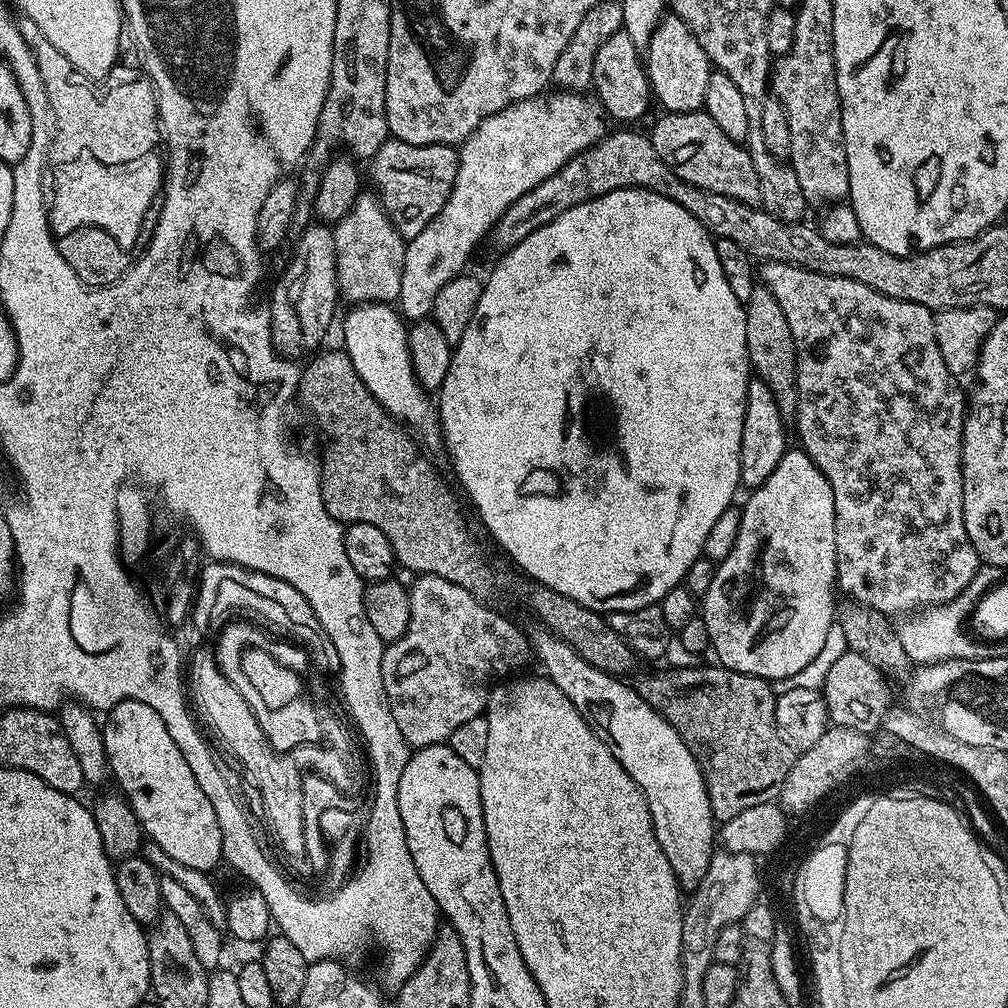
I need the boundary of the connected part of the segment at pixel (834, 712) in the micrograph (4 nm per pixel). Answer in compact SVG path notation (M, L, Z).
M849 650L830 666L822 695L828 707L828 718L833 725L848 727L850 731L872 734L884 717L886 702L890 699L888 692L889 677L881 672L878 665L870 662L862 653Z

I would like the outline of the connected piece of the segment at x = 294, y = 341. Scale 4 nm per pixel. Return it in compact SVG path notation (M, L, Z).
M323 222L309 223L299 233L296 257L284 268L280 281L272 288L272 344L277 353L288 358L300 358L303 352L312 354L321 347L324 335L332 324L332 311L338 301L336 287L336 247L332 228Z

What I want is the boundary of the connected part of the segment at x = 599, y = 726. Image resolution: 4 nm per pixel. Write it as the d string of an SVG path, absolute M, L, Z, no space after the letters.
M536 626L530 632L530 643L535 659L540 659L544 667L543 675L552 680L570 702L574 702L578 714L582 714L596 737L612 751L614 758L618 758L622 770L626 770L642 790L654 822L658 846L662 846L662 854L666 854L670 870L674 870L676 883L684 890L696 889L702 878L706 878L706 870L712 861L712 840L714 844L718 824L710 810L700 764L694 754L690 754L686 742L682 742L678 730L674 730L663 714L654 711L631 683L590 666L590 662L583 660L547 628Z

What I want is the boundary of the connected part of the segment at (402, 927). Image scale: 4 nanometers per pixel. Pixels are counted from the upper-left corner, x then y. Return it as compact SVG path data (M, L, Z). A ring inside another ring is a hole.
M196 731L186 732L176 745L178 750L184 752L186 766L190 766L198 786L202 786L202 794L210 798L210 806L214 806L214 814L218 814L218 826L222 830L222 846L224 847L223 859L229 860L248 879L247 883L260 892L262 898L266 898L266 906L270 906L272 922L278 929L279 935L294 942L296 949L309 962L329 958L348 958L344 956L354 955L367 942L368 935L372 935L384 951L385 982L392 987L392 990L399 989L401 984L406 983L414 974L416 967L428 955L428 949L431 948L432 941L436 938L436 930L442 920L430 890L426 890L426 882L418 878L418 870L414 866L414 858L410 858L410 850L400 848L400 884L351 884L348 879L345 879L341 883L341 888L333 896L324 896L321 900L307 900L300 890L280 880L280 876L276 876L276 872L268 868L268 860L264 860L260 852L257 852L257 845L253 843L252 836L249 836L244 816L240 814L239 807L233 804L233 798L226 791L225 784L221 783L220 775L217 775L216 768L213 767L212 760L209 760L208 752L204 749L204 743L200 741L199 736L196 736Z

